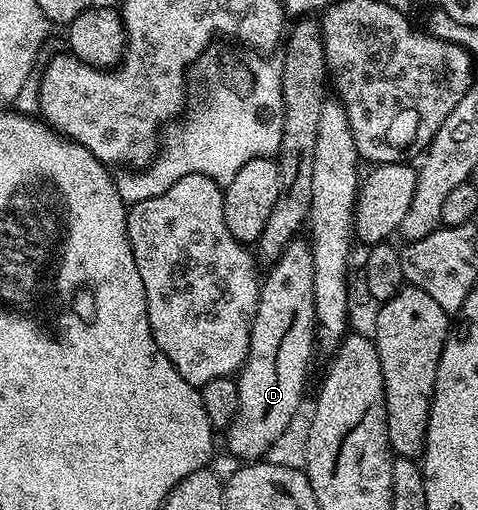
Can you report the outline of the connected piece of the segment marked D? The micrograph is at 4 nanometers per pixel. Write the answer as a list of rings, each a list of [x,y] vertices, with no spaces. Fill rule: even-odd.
[[[296,239],[285,247],[280,257],[274,258],[272,267],[259,286],[259,306],[251,328],[251,346],[247,362],[237,374],[239,382],[239,410],[225,430],[226,448],[247,463],[266,458],[279,441],[279,436],[291,425],[299,404],[303,401],[303,388],[307,385],[307,368],[311,365],[311,348],[317,345],[315,304],[313,303],[313,255],[310,244]]]

